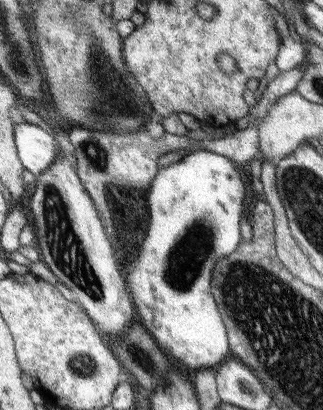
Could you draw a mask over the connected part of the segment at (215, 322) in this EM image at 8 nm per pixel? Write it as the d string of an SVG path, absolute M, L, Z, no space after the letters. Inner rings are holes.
M201 149L191 151L181 160L158 169L147 190L147 234L137 250L137 257L131 262L131 272L125 278L135 299L138 322L143 324L159 348L183 368L197 370L217 367L217 362L221 362L229 350L224 324L221 324L209 292L209 282L213 264L221 256L232 254L239 244L239 220L243 214L245 186L227 157Z

